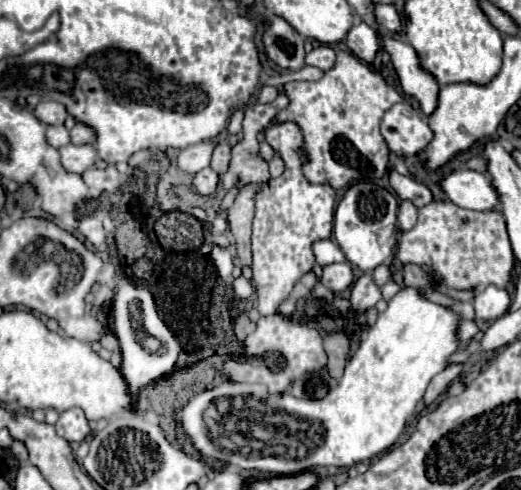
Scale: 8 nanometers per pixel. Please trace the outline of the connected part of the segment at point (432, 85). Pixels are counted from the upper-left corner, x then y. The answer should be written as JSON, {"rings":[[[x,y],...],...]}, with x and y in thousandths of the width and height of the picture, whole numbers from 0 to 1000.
{"rings":[[[747,67],[727,71],[735,100],[750,112],[750,129],[766,153],[770,178],[777,194],[793,198],[808,214],[812,235],[827,235],[839,222],[839,194],[843,194],[843,169],[823,153],[823,145],[808,141],[808,120],[785,88],[774,88],[770,80],[750,76]]]}

